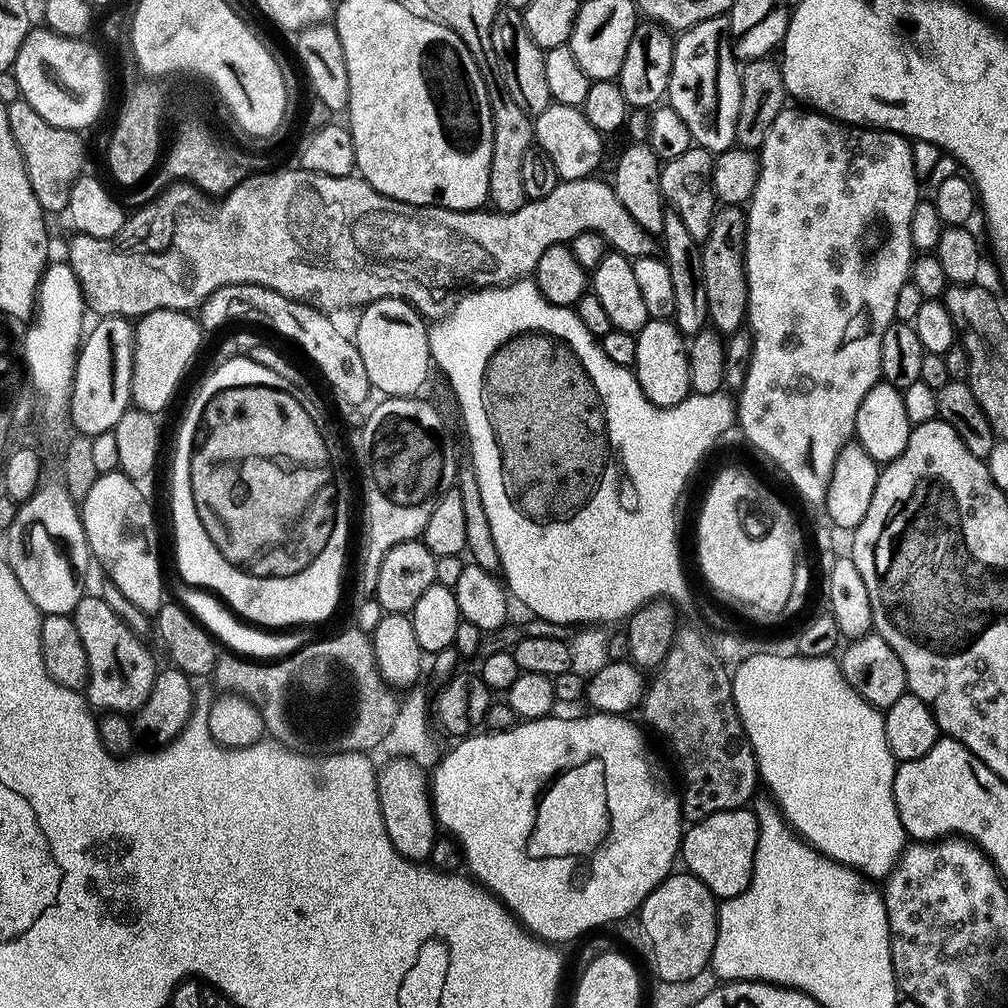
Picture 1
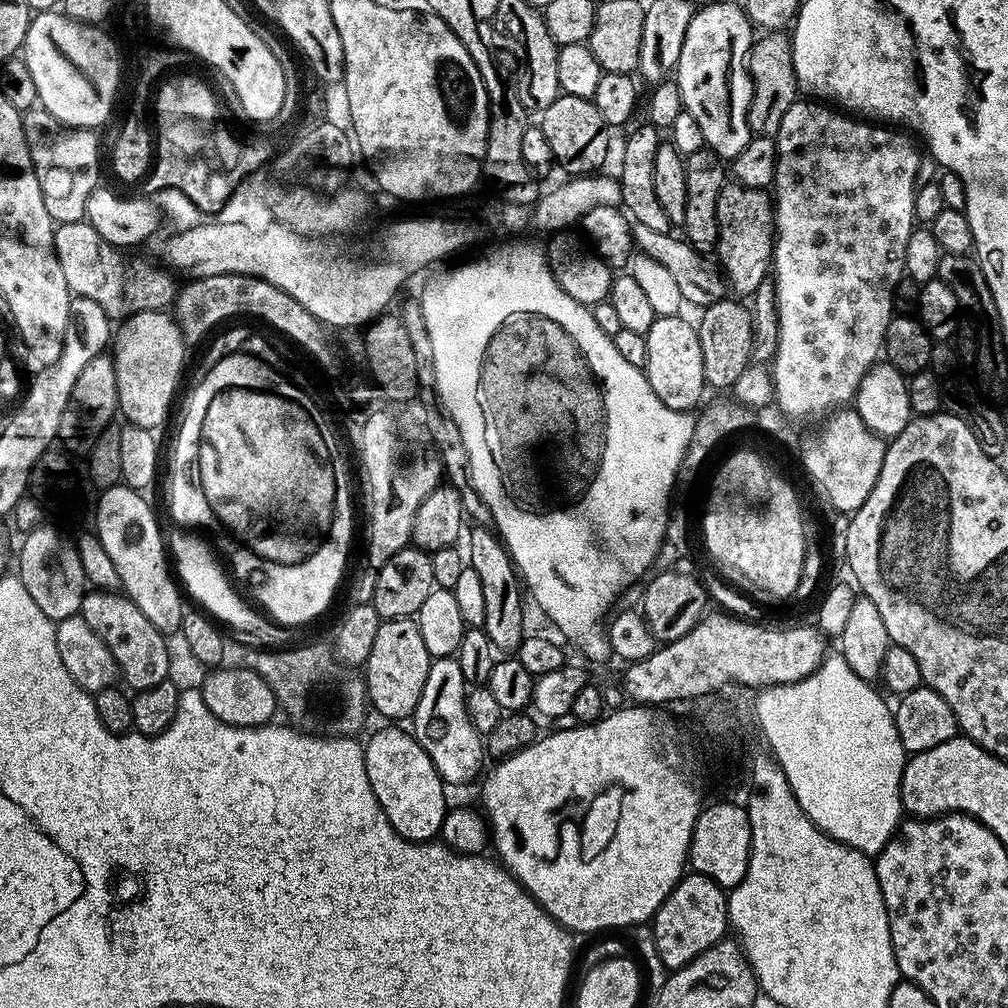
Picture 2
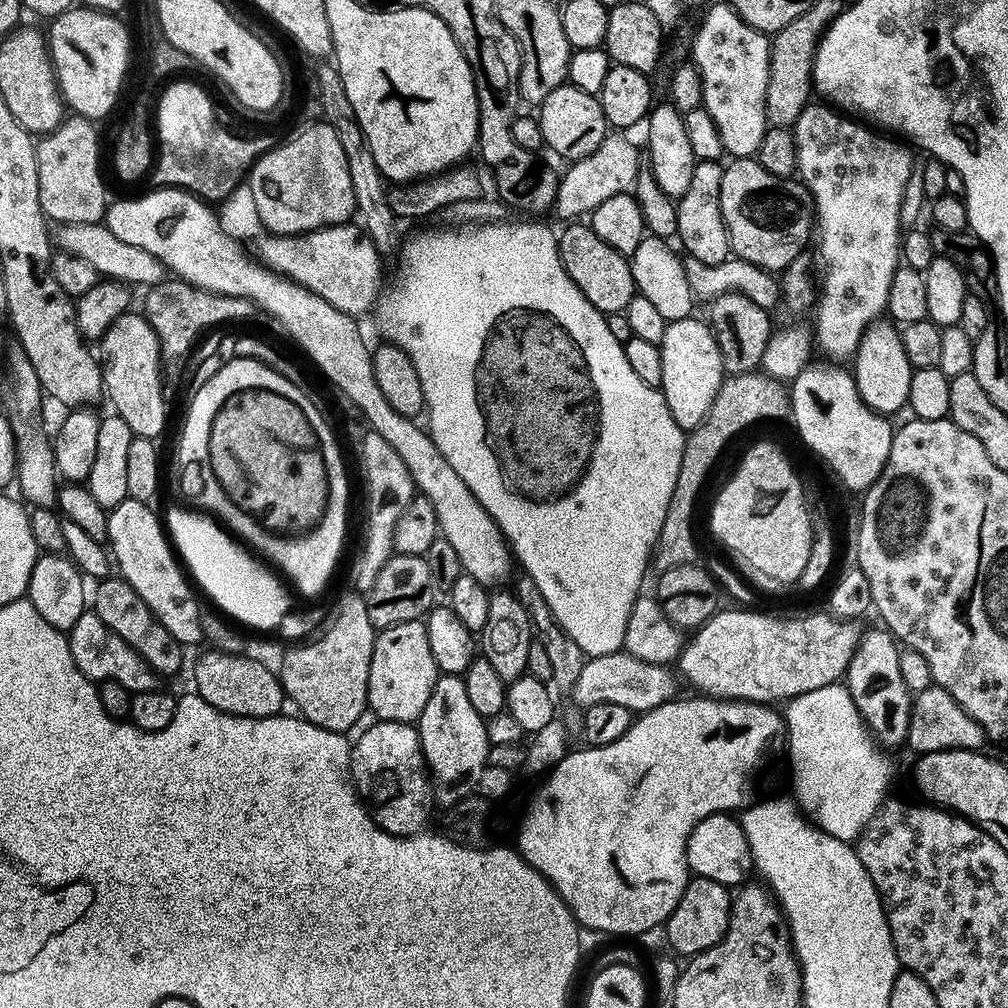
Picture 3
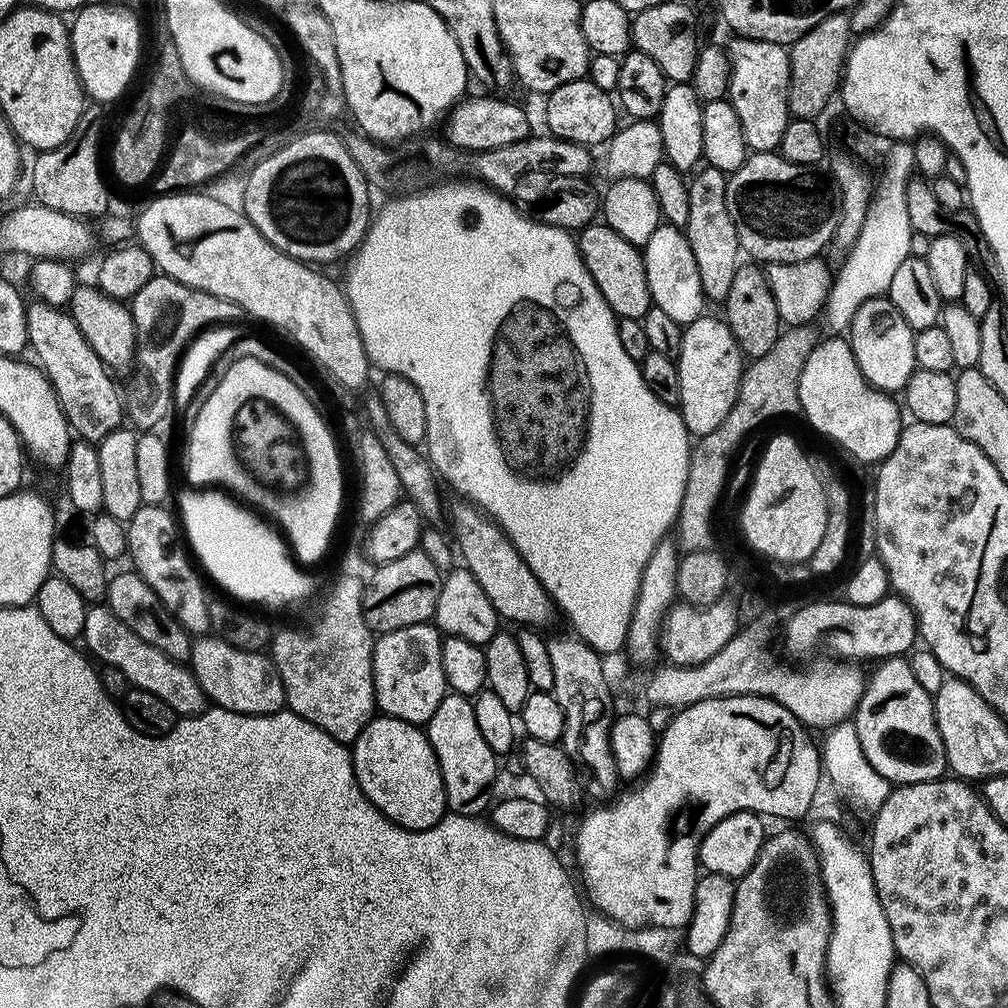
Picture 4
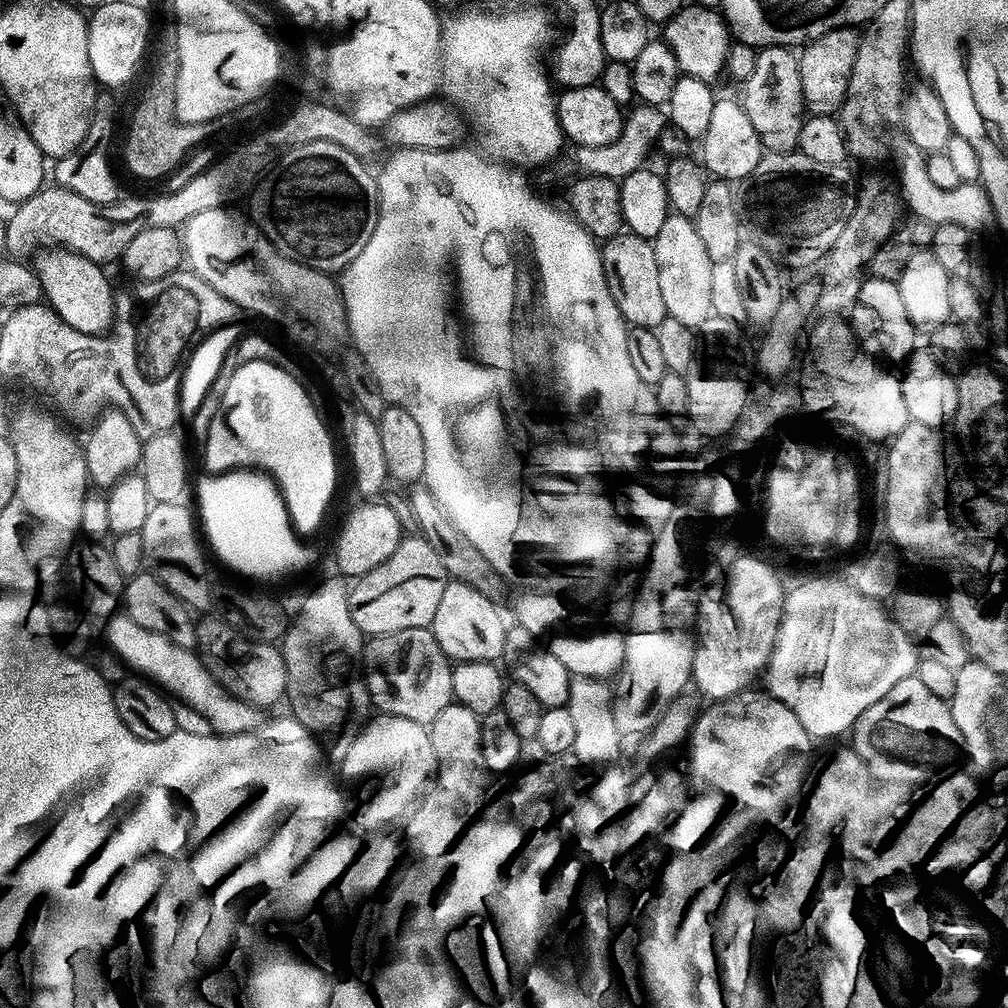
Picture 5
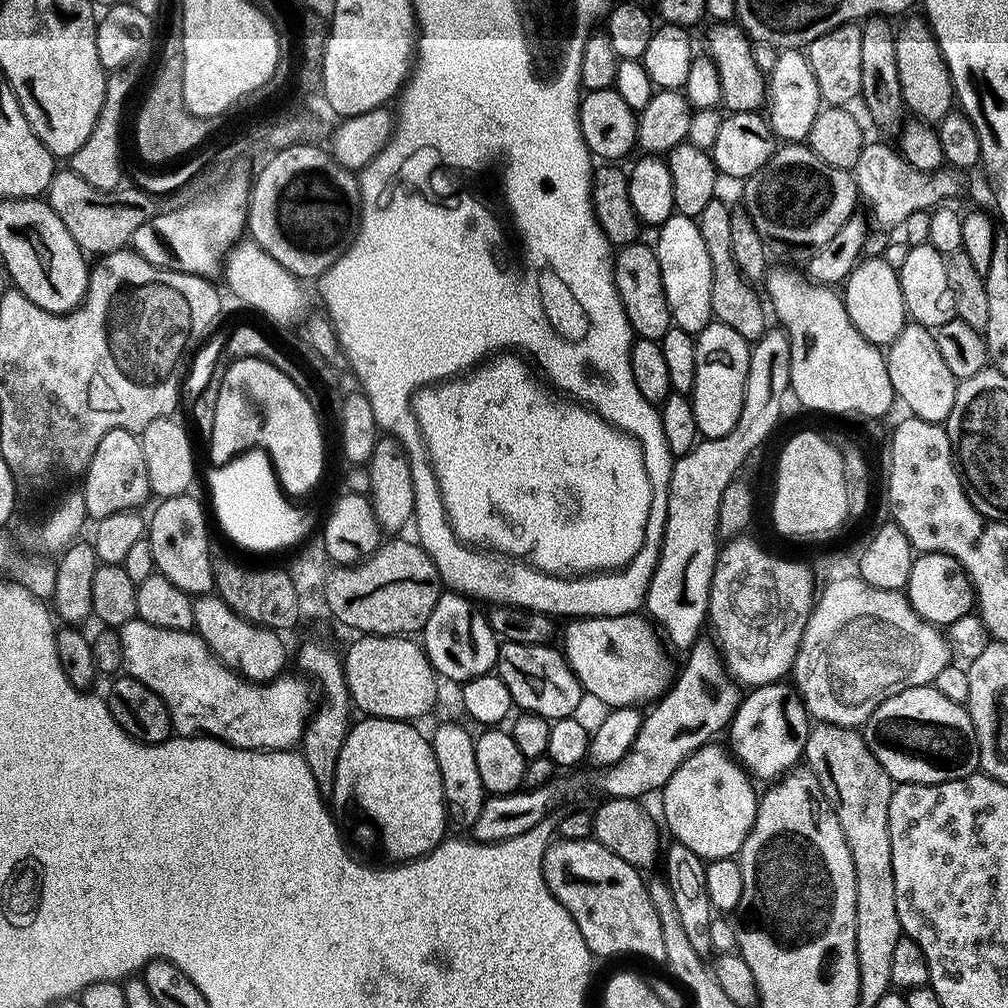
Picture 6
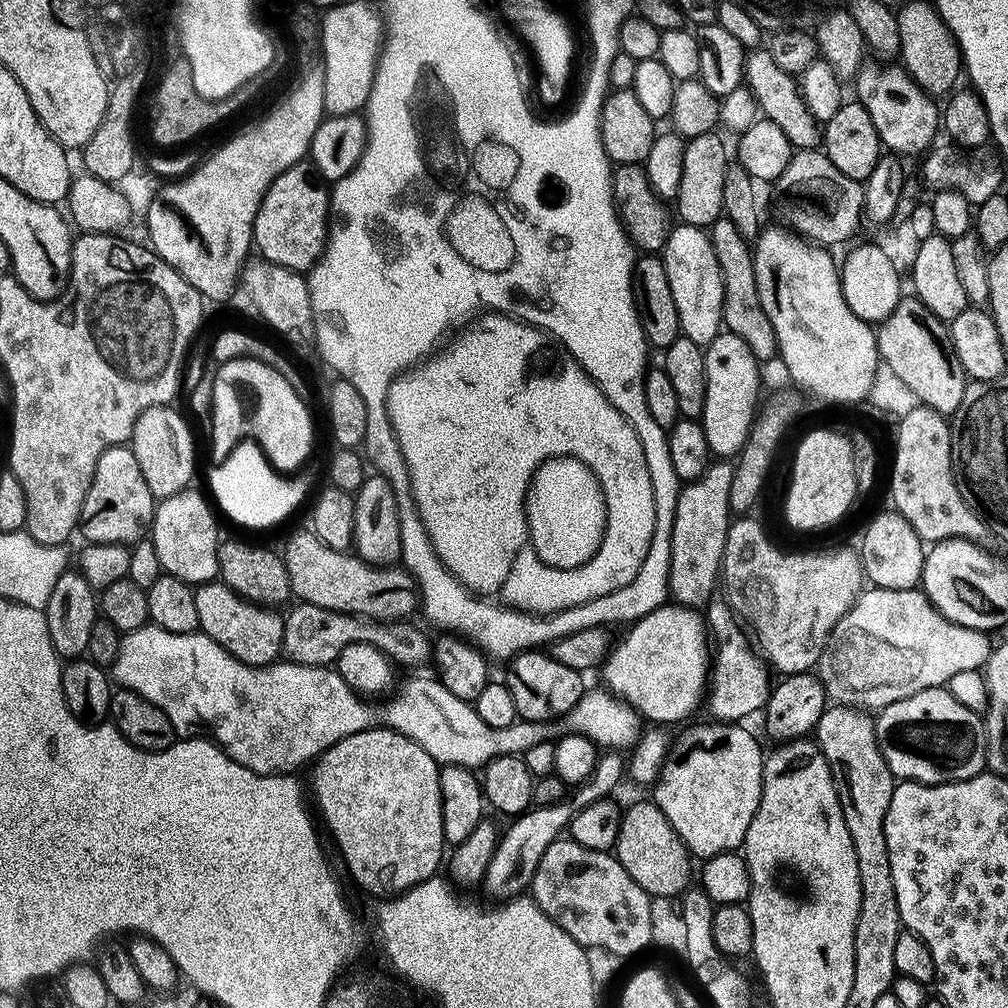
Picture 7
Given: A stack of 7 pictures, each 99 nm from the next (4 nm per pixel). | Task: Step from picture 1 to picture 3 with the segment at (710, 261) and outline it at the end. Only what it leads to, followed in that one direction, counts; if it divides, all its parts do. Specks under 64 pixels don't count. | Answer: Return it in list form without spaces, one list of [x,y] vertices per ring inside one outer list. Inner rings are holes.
[[[754,158],[729,159],[724,164],[724,173],[722,174],[722,218],[726,222],[726,230],[730,238],[731,255],[752,263],[769,274],[779,273],[802,254],[794,254],[794,250],[778,250],[778,248],[782,248],[780,244],[784,242],[782,234],[770,232],[770,230],[760,232],[762,228],[758,228],[756,224],[748,222],[748,218],[742,214],[742,200],[750,192],[754,192],[758,188],[764,188],[764,186],[770,186],[774,182],[778,184],[784,179],[785,177],[783,176],[770,174],[770,170],[763,168]]]

